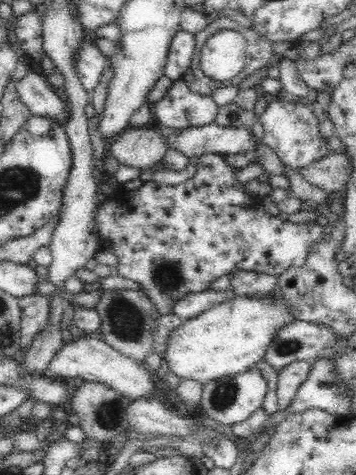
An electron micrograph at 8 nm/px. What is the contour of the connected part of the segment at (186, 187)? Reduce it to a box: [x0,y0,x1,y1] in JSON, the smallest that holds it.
[96,153,325,316]

